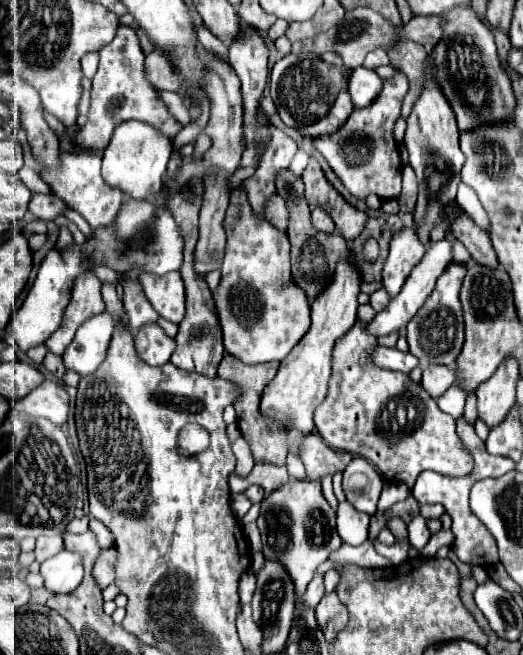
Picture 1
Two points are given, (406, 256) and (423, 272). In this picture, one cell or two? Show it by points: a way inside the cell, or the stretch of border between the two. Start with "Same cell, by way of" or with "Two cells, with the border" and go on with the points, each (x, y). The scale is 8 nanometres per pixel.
Two cells, with the border (392, 297), (397, 296), (402, 290), (403, 284), (413, 271), (413, 268), (421, 262), (423, 256), (427, 253), (428, 245)

